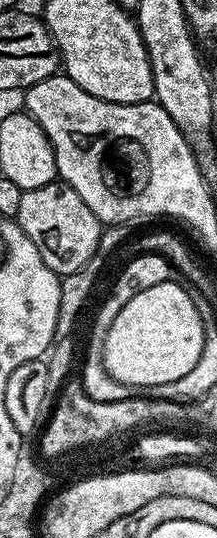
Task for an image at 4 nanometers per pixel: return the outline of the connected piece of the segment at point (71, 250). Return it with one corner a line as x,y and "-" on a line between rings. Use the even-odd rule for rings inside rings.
62,179
50,181
45,187
23,190
21,211
17,220
25,231
25,235
29,235
29,239
33,239
33,247
37,247
37,251
41,251
41,259
45,263
45,267
58,273
60,278
69,276
85,267
87,261
99,252
99,240
104,226
97,219
97,215
93,215
93,211
89,211
89,207
85,207
85,199
81,199
81,195
77,195
77,191
73,191
73,187
69,187

